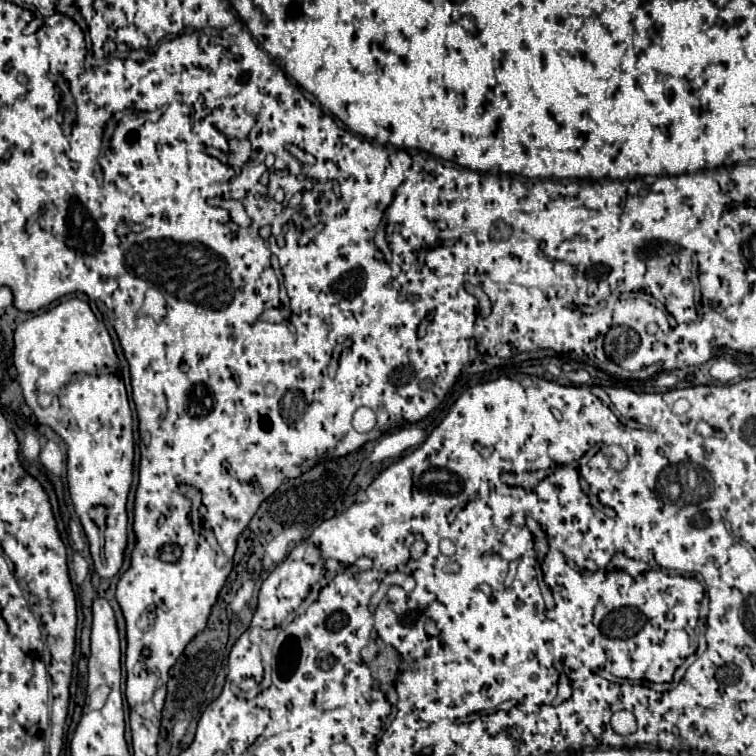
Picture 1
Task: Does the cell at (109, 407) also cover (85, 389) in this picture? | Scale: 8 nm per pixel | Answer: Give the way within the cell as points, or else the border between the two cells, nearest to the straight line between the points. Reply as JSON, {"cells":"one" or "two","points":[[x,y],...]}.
{"cells":"one","points":[[98,401]]}

